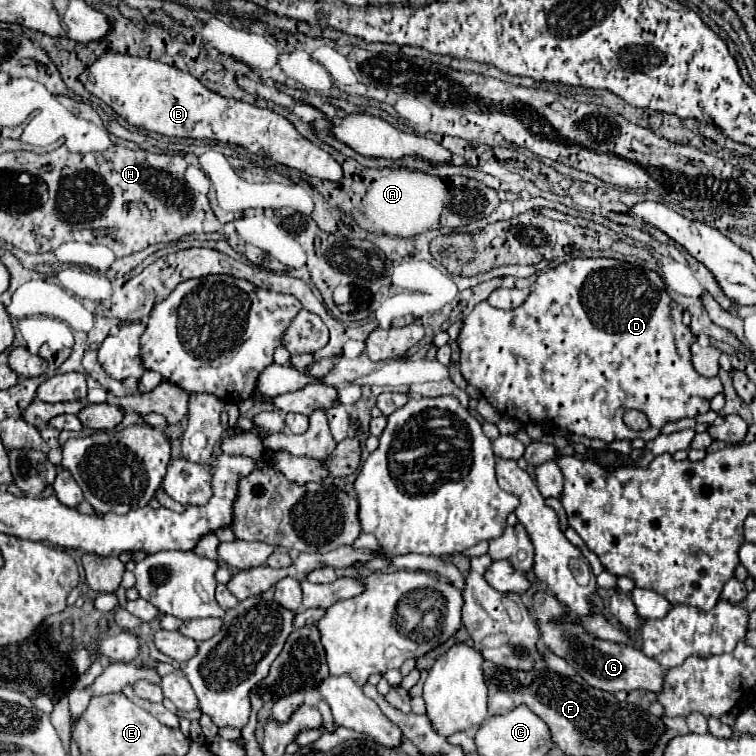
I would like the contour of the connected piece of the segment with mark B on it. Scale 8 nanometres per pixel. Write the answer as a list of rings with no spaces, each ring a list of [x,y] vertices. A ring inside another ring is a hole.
[[[105,53],[83,69],[79,81],[91,95],[105,101],[117,115],[127,119],[129,125],[139,129],[155,131],[167,137],[215,139],[241,145],[249,153],[265,153],[277,163],[327,181],[341,179],[343,175],[341,165],[329,153],[303,139],[285,117],[237,99],[221,97],[209,91],[193,75],[165,63],[121,53]]]

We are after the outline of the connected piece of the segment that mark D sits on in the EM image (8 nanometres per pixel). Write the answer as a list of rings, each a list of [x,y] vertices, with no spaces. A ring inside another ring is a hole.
[[[571,259],[541,273],[531,295],[517,309],[501,311],[487,301],[477,303],[463,319],[457,337],[461,349],[459,369],[465,381],[477,387],[503,417],[511,417],[521,425],[527,425],[529,417],[535,425],[567,429],[605,443],[635,437],[651,441],[665,423],[707,413],[711,399],[723,393],[718,376],[703,377],[693,369],[689,355],[693,333],[681,323],[683,309],[677,303],[669,305],[671,297],[655,271],[643,269],[641,273],[637,265],[615,259]],[[627,409],[643,411],[649,419],[649,429],[629,429],[623,423]]]

